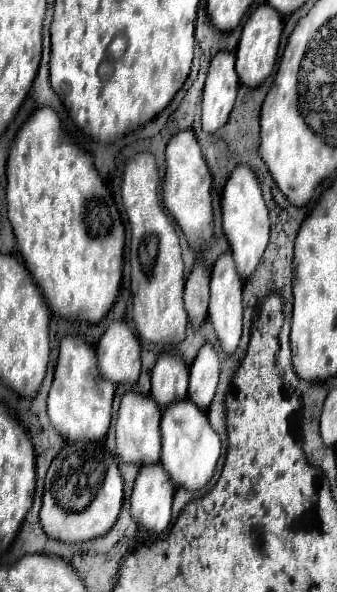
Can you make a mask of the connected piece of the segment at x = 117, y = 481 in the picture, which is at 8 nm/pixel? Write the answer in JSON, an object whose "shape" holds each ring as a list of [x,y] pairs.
{"shape":[[[67,442],[47,470],[45,494],[43,494],[43,506],[41,506],[41,526],[49,538],[55,538],[61,542],[71,542],[71,544],[89,542],[111,530],[111,526],[115,524],[115,520],[119,516],[121,504],[123,504],[123,478],[119,474],[119,468],[117,468],[117,462],[113,460],[113,456],[101,444]]]}

